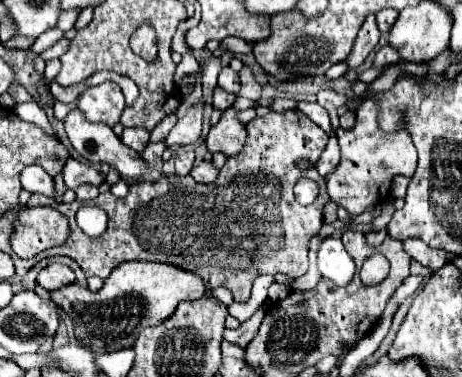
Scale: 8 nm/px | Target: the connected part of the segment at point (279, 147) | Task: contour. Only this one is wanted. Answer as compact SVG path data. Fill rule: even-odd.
M297 109L255 117L245 125L245 131L247 141L243 149L227 159L217 181L209 185L195 183L189 175L181 177L181 181L159 177L157 181L135 181L129 185L129 189L145 189L145 235L139 233L143 225L135 219L137 209L125 207L125 199L117 199L111 193L101 193L93 203L87 203L101 207L109 215L107 231L101 237L85 235L75 223L75 213L85 203L73 201L69 205L57 205L53 199L35 193L27 205L55 207L69 219L71 231L61 247L47 249L35 259L41 261L51 255L67 255L79 263L87 277L97 275L103 279L125 261L171 263L197 273L207 289L227 287L239 303L249 301L251 285L255 277L263 273L283 273L291 279L305 275L309 267L307 245L323 225L323 207L329 201L329 195L325 179L317 169L301 171L295 163L299 157L307 157L315 163L329 137ZM301 177L319 179L321 193L311 205L299 205L293 197L293 185Z

